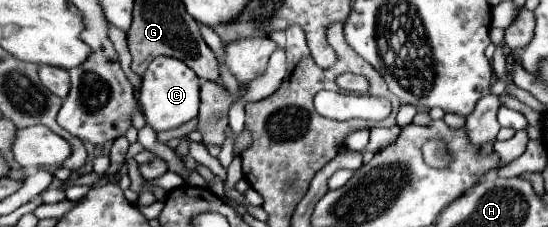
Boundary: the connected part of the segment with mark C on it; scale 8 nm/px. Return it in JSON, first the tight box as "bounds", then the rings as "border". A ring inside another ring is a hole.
{"bounds":[139,57,199,131],"border":[[[155,57],[143,75],[139,103],[145,115],[145,123],[155,131],[167,131],[181,127],[189,119],[197,117],[199,109],[199,77],[183,61],[173,57]]]}

